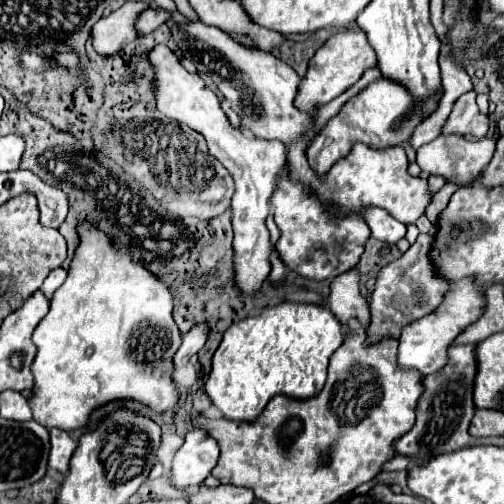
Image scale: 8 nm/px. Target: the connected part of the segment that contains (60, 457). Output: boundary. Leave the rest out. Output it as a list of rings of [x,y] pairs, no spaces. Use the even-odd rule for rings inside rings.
[[[51,428],[51,456],[49,456],[49,466],[59,470],[61,474],[67,474],[69,470],[69,460],[77,448],[77,442],[71,438],[71,434]]]

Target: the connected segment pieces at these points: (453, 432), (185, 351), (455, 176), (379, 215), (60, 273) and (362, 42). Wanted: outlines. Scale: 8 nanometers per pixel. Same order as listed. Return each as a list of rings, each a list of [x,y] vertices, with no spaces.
[[[457,344],[449,350],[449,362],[443,370],[425,376],[425,392],[419,398],[417,406],[417,422],[415,426],[401,436],[395,442],[397,454],[405,456],[435,456],[435,454],[445,454],[445,452],[455,452],[465,446],[475,446],[475,444],[487,444],[495,440],[485,440],[485,438],[473,438],[469,436],[467,428],[471,418],[475,416],[475,402],[473,402],[473,380],[477,374],[477,356],[475,356],[475,344]]]
[[[207,322],[195,324],[187,334],[183,334],[185,340],[183,340],[183,346],[179,348],[179,352],[175,354],[175,368],[185,366],[189,362],[189,358],[205,346],[207,334],[209,334],[209,324]]]
[[[441,134],[417,150],[417,164],[427,174],[443,176],[451,184],[465,186],[465,184],[471,184],[481,174],[481,170],[489,164],[489,160],[493,158],[493,152],[495,152],[495,142],[497,142],[495,138],[483,138],[483,140],[469,142],[457,134],[449,134],[449,136]]]
[[[369,208],[365,212],[365,220],[367,220],[367,224],[373,232],[373,238],[377,238],[377,240],[381,240],[383,244],[389,244],[389,246],[397,244],[407,232],[405,224],[401,224],[395,218],[389,218],[389,214],[381,208],[377,208],[377,210]]]
[[[55,268],[55,270],[51,270],[51,274],[45,278],[45,282],[43,282],[43,286],[41,286],[43,294],[45,294],[47,298],[51,298],[53,292],[63,284],[65,278],[67,278],[67,270],[65,270],[65,268]]]
[[[353,26],[349,30],[343,30],[343,32],[333,34],[315,52],[315,56],[309,60],[307,76],[301,80],[299,94],[295,98],[297,108],[299,110],[305,110],[305,112],[313,112],[315,108],[319,108],[319,106],[331,102],[333,98],[337,98],[339,94],[343,94],[347,88],[351,88],[363,76],[365,70],[375,68],[375,66],[377,66],[375,50],[367,42],[367,36],[363,34],[363,30],[359,26]]]

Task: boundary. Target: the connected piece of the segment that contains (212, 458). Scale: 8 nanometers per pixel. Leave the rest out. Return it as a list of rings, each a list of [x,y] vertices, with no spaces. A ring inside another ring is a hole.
[[[195,428],[185,436],[183,446],[173,456],[171,480],[177,488],[195,488],[211,474],[219,458],[217,440],[207,430]]]

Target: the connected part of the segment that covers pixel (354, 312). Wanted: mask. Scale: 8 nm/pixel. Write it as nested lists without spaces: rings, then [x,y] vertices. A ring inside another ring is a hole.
[[[349,270],[331,282],[329,302],[331,302],[331,312],[339,318],[341,324],[347,324],[347,320],[353,316],[359,318],[363,324],[367,324],[371,320],[369,308],[359,290],[359,272],[357,270]]]

